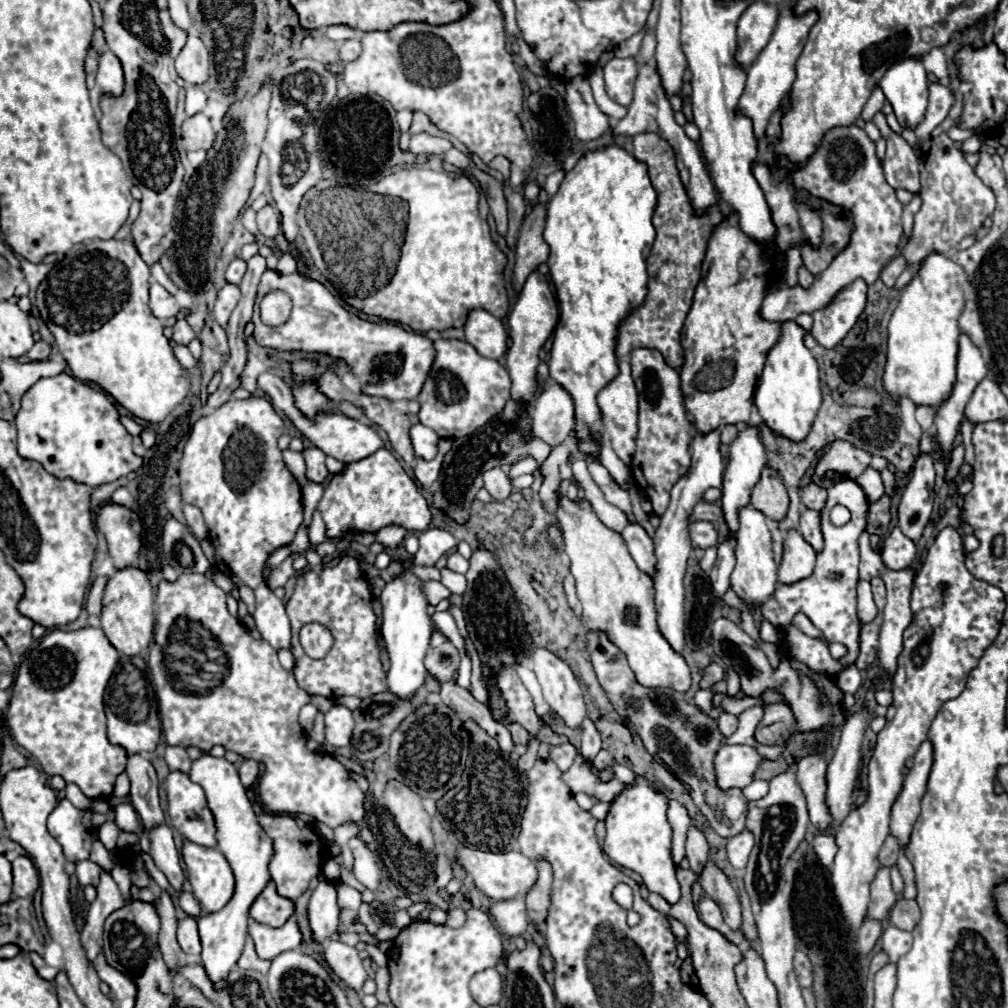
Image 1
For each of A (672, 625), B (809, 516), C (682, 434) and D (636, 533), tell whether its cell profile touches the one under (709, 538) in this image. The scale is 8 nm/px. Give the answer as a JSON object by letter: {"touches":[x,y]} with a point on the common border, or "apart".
{"A":{"touches":[689,535]},"B":"apart","C":"apart","D":"apart"}

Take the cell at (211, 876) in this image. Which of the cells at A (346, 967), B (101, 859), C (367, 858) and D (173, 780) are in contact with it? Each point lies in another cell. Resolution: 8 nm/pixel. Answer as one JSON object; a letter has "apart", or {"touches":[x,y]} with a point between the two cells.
{"A":"apart","B":"apart","C":"apart","D":{"touches":[198,843]}}

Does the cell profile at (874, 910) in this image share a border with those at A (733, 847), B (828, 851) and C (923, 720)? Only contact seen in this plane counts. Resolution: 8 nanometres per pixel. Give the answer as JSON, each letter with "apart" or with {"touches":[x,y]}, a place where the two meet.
{"A":"apart","B":"apart","C":{"touches":[869,889]}}

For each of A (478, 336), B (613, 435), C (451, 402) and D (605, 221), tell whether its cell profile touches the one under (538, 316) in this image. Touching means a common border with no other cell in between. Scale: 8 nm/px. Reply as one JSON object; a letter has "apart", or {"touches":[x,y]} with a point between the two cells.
{"A":{"touches":[507,329]},"B":"apart","C":{"touches":[510,379]},"D":{"touches":[556,302]}}

